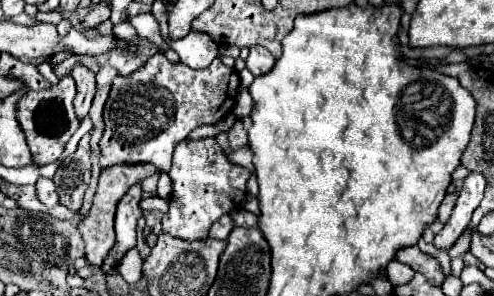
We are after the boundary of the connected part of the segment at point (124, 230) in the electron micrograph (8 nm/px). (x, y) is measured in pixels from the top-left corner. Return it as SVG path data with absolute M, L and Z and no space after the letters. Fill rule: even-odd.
M135 183L123 195L123 199L117 205L117 215L115 215L115 235L117 235L117 241L115 241L115 249L109 251L109 255L103 261L103 271L105 273L109 273L117 265L117 261L129 249L135 247L135 227L137 227L137 219L143 213L141 207L139 207L141 195L143 195L141 183Z

